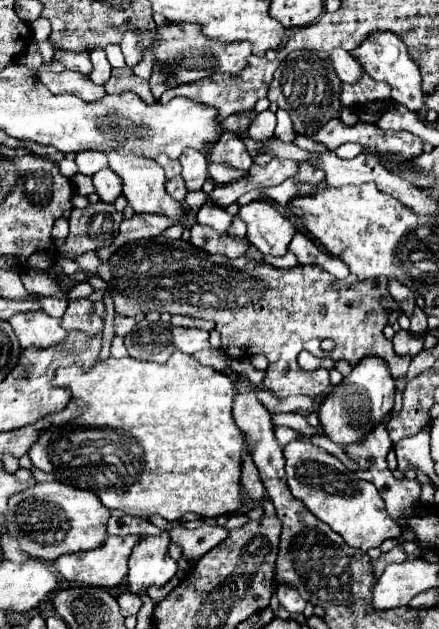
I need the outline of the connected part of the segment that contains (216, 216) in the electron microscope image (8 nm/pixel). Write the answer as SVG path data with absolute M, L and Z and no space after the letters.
M206 202L198 212L198 222L204 226L208 224L218 232L226 232L232 222L232 216L222 206L216 206L214 202Z

